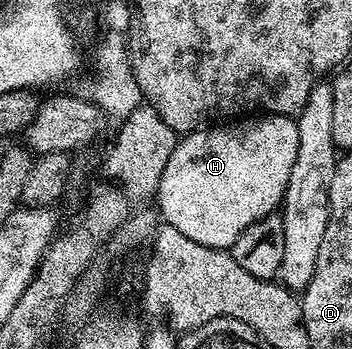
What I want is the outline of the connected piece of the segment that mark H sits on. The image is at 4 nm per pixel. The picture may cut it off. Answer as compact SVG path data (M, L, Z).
M263 114L233 125L210 125L183 134L175 142L172 157L168 157L168 165L164 165L164 173L158 182L156 204L166 218L163 219L165 226L180 229L184 237L192 237L192 241L200 241L200 245L229 249L248 225L260 221L260 217L275 214L283 206L298 148L297 125L288 115Z

